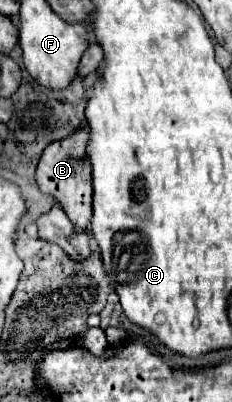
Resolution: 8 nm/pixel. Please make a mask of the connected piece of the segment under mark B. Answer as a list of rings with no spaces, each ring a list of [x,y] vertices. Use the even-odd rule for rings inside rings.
[[[77,129],[71,135],[67,135],[65,139],[53,141],[49,147],[45,147],[39,165],[37,165],[37,185],[43,193],[51,193],[63,207],[63,211],[67,213],[67,217],[71,219],[71,223],[75,225],[77,231],[87,229],[89,221],[91,221],[91,195],[93,195],[93,187],[91,187],[91,167],[87,161],[87,153],[85,153],[85,145],[89,139],[89,131],[87,129]]]

